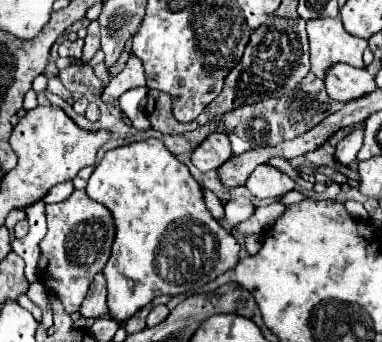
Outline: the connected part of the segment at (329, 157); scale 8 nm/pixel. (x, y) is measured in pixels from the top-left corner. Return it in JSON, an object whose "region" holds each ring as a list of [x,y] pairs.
{"region":[[[348,127],[348,129],[340,129],[340,131],[336,131],[336,133],[332,135],[332,139],[328,139],[328,143],[324,143],[322,147],[318,147],[316,151],[306,153],[304,157],[306,157],[312,165],[328,165],[328,167],[336,167],[336,169],[340,169],[344,175],[348,175],[348,177],[356,177],[350,169],[346,169],[346,167],[338,167],[336,161],[334,161],[334,147],[336,147],[336,143],[338,143],[344,135],[348,135],[352,129],[354,129],[354,127]]]}

